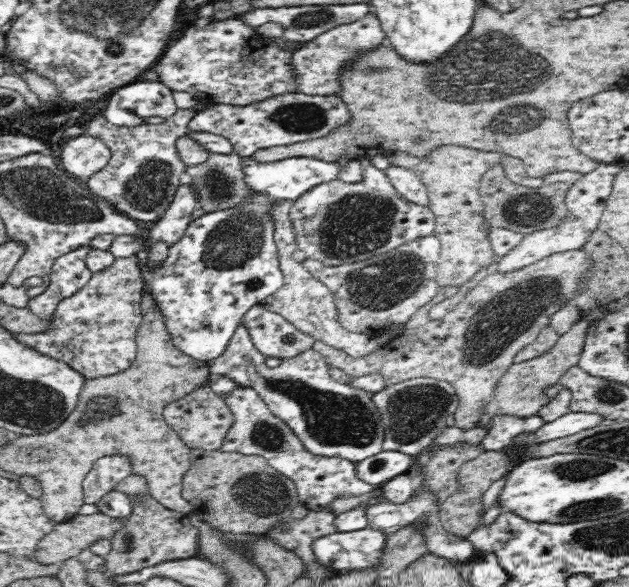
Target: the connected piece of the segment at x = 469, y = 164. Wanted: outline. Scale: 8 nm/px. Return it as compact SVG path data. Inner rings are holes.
M440 145L425 157L397 150L389 152L387 158L393 166L413 170L428 190L428 207L436 217L434 236L441 244L440 261L436 270L436 279L440 288L462 287L473 280L481 268L488 268L490 272L494 271L501 260L493 251L487 234L480 230L486 219L484 218L485 208L478 190L482 176L491 165L501 163L507 178L523 189L541 188L548 181L546 177L530 177L523 161L519 158L463 146Z

